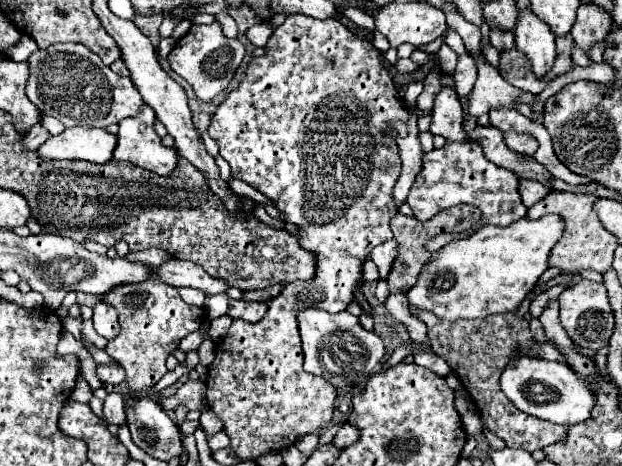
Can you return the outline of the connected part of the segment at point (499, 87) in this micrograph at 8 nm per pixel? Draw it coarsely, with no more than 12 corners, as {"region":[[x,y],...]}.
{"region":[[475,61],[479,77],[471,91],[469,115],[491,107],[533,107],[535,93],[507,83],[489,63]]}

